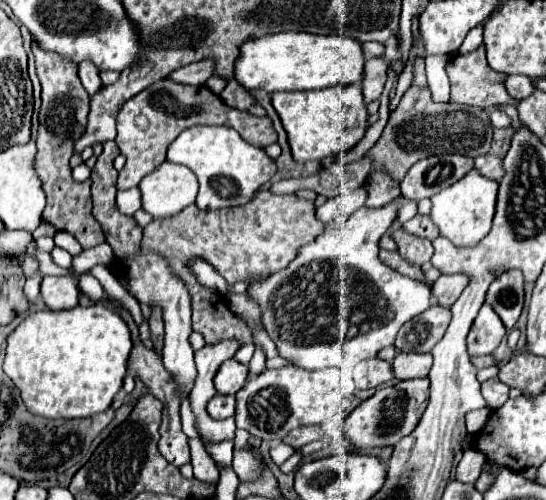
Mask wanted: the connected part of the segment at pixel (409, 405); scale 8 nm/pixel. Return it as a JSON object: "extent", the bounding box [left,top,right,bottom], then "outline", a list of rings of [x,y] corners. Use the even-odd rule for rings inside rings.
{"extent":[341,378,429,448],"outline":[[[427,378],[417,380],[403,380],[395,386],[387,386],[377,390],[371,398],[361,402],[343,422],[341,422],[341,438],[353,448],[381,448],[381,446],[395,446],[403,436],[411,434],[427,406],[429,398],[429,382]]]}

